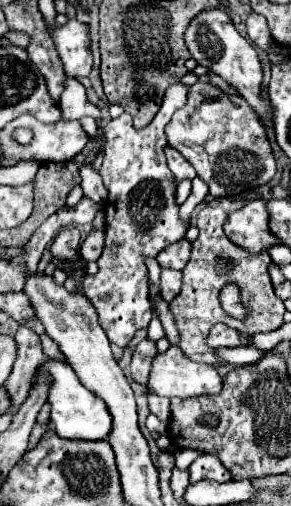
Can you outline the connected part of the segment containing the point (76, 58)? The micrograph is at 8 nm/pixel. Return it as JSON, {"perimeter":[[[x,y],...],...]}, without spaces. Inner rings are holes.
{"perimeter":[[[78,20],[68,24],[46,26],[52,34],[54,46],[64,62],[64,70],[70,78],[86,78],[92,70],[92,50],[90,50],[90,26]]]}

